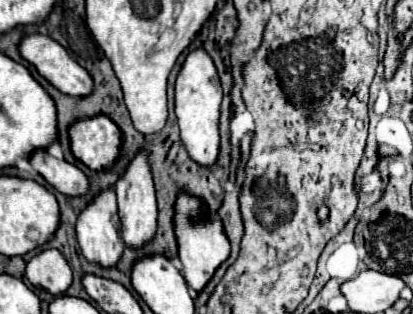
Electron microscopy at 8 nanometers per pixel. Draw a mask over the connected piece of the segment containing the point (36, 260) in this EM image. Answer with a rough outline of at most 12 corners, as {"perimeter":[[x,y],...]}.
{"perimeter":[[59,249],[29,259],[31,285],[63,295],[71,285],[71,267]]}

